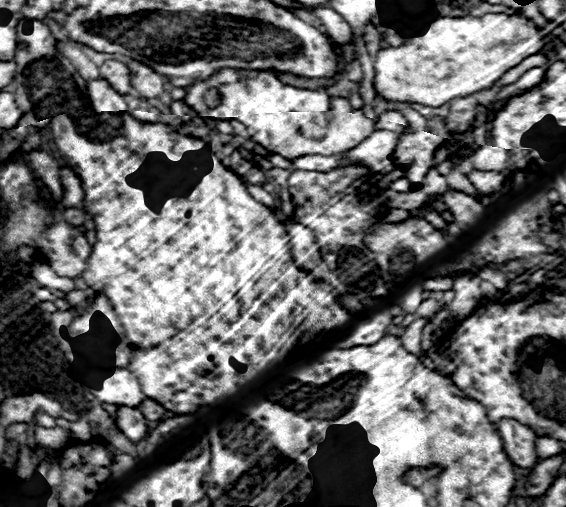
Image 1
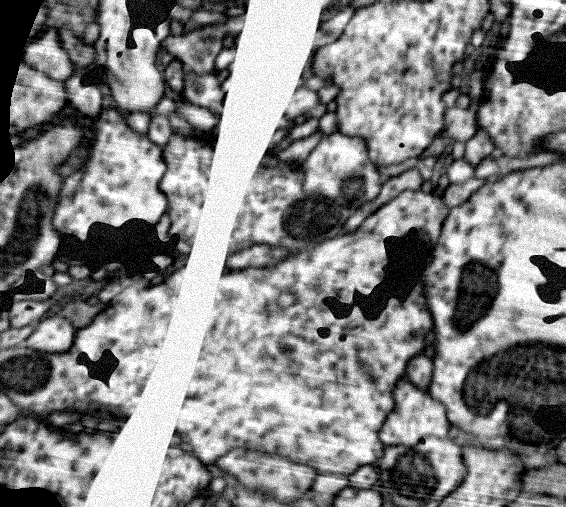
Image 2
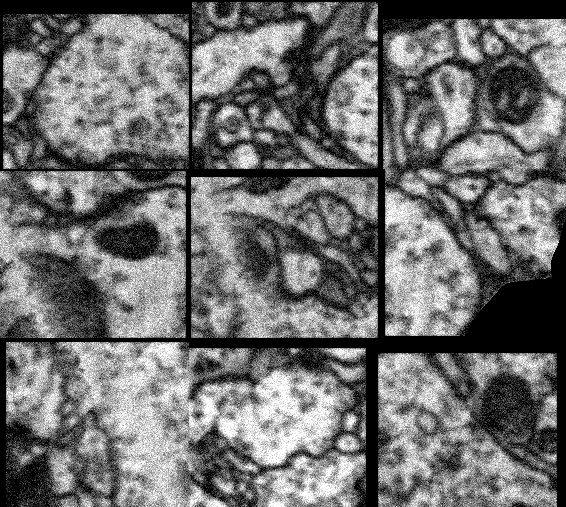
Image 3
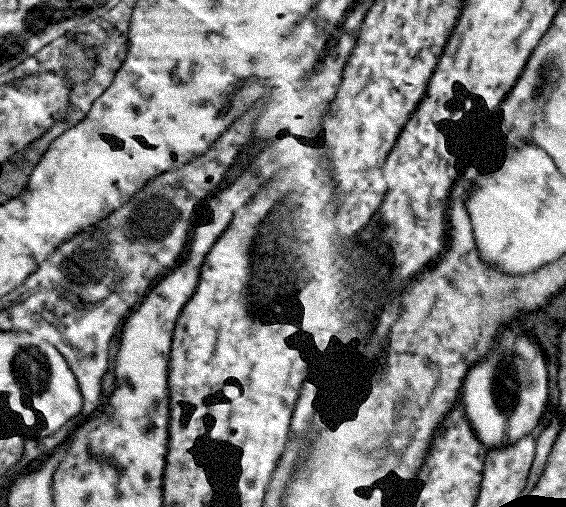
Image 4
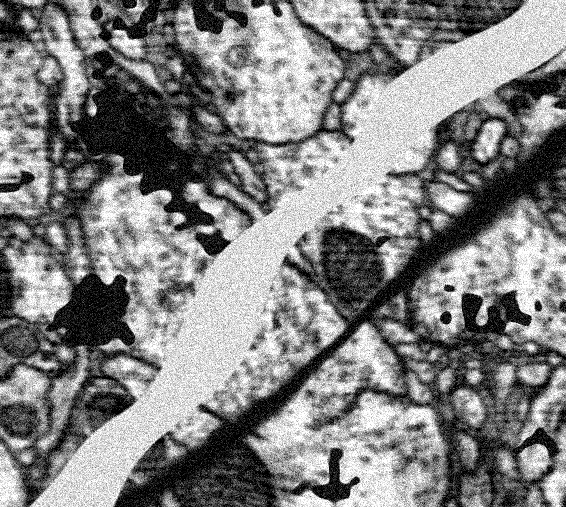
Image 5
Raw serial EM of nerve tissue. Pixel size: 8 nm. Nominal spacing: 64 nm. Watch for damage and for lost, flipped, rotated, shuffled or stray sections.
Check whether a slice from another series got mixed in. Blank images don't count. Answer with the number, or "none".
4

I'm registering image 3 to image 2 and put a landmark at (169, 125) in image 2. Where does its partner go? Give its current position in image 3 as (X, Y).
(361, 452)

